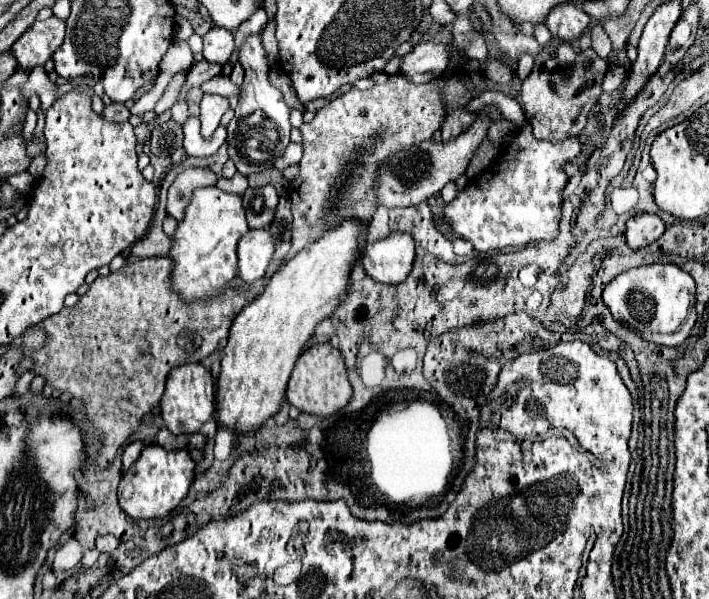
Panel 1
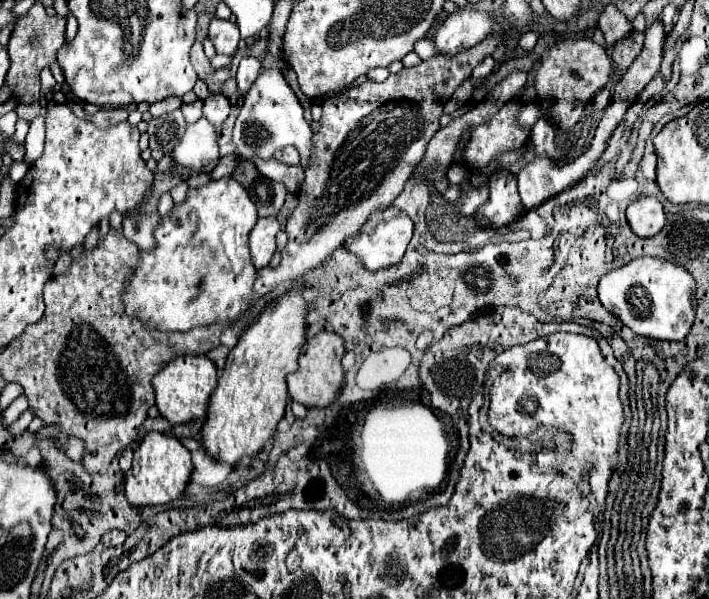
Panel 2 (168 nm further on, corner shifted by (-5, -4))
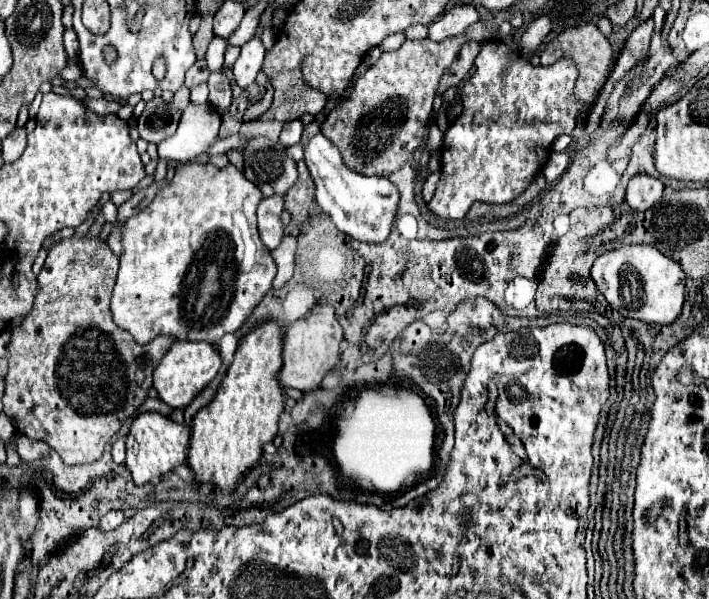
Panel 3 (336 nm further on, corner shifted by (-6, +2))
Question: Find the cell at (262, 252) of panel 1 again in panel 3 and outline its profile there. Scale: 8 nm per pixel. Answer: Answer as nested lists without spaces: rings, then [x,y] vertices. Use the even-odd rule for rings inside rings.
[[[272,195],[264,197],[258,205],[258,229],[264,245],[272,251],[280,245],[284,237],[284,197],[282,195]]]

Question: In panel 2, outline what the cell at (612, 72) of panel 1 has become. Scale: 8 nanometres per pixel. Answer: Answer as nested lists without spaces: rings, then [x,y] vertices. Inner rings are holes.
[[[631,33],[629,37],[625,37],[621,43],[617,43],[613,47],[611,59],[613,59],[615,67],[621,73],[625,73],[631,67],[631,63],[637,59],[641,49],[643,49],[643,33]]]

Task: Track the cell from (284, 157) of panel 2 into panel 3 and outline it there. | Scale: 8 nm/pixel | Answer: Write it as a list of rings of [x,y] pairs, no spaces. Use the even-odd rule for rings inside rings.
[[[300,119],[288,121],[288,123],[284,125],[282,133],[280,133],[280,143],[282,143],[284,147],[292,147],[292,145],[296,145],[296,143],[300,141],[302,129],[304,129],[304,125],[302,125],[302,121],[300,121]]]

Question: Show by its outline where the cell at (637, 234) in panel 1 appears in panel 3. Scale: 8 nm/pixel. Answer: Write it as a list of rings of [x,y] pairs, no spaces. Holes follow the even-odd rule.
[[[634,175],[626,187],[626,201],[636,211],[650,209],[662,197],[664,185],[658,177]]]

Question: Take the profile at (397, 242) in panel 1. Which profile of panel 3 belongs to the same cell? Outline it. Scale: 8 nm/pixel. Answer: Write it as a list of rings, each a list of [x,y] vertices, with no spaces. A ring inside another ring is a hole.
[[[322,133],[314,135],[304,147],[304,161],[316,183],[316,205],[332,217],[334,225],[342,233],[366,243],[380,243],[390,235],[398,209],[398,189],[390,179],[380,175],[366,177],[350,169],[344,163],[338,147]]]

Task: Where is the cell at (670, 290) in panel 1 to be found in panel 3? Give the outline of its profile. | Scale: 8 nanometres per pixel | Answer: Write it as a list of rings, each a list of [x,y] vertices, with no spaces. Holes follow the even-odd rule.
[[[624,245],[602,253],[594,261],[590,277],[594,279],[598,291],[606,297],[608,305],[622,317],[646,323],[670,323],[676,321],[682,311],[686,277],[674,259],[662,255],[652,245]]]

